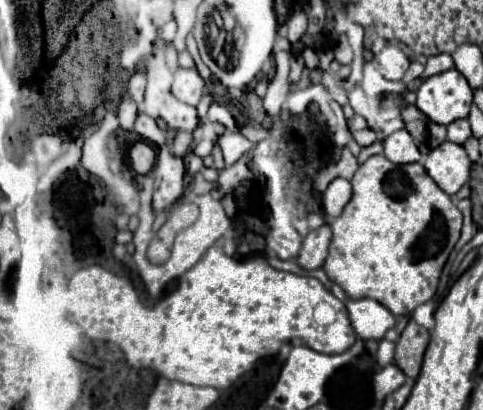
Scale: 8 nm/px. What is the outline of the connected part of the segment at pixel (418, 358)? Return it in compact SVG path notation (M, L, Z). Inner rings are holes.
M410 318L408 326L400 334L400 340L396 342L396 354L394 354L396 366L408 378L416 378L420 374L420 366L422 366L422 358L424 358L424 352L428 346L428 338L430 338L430 332L422 326L418 326L414 318Z

